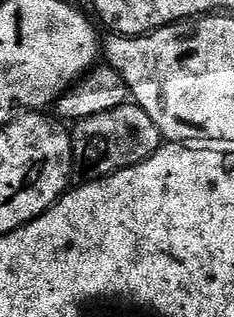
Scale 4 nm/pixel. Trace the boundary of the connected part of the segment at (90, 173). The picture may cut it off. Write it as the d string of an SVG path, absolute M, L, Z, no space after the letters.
M125 103L119 105L117 109L102 111L98 115L87 117L85 121L79 122L71 130L70 136L72 139L72 167L75 176L84 177L80 179L85 182L99 181L102 177L111 177L113 173L134 167L155 153L162 144L162 138L154 119L150 119L150 115L146 115L146 111L142 111L135 103Z

